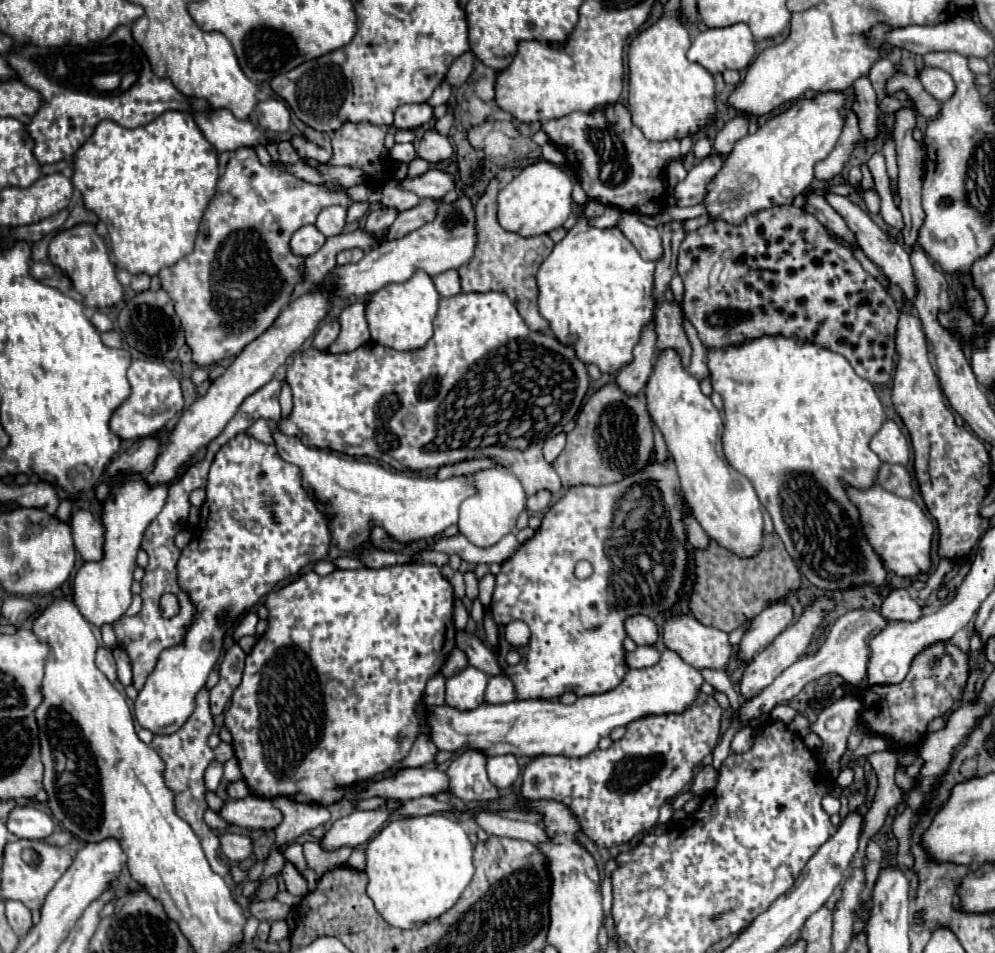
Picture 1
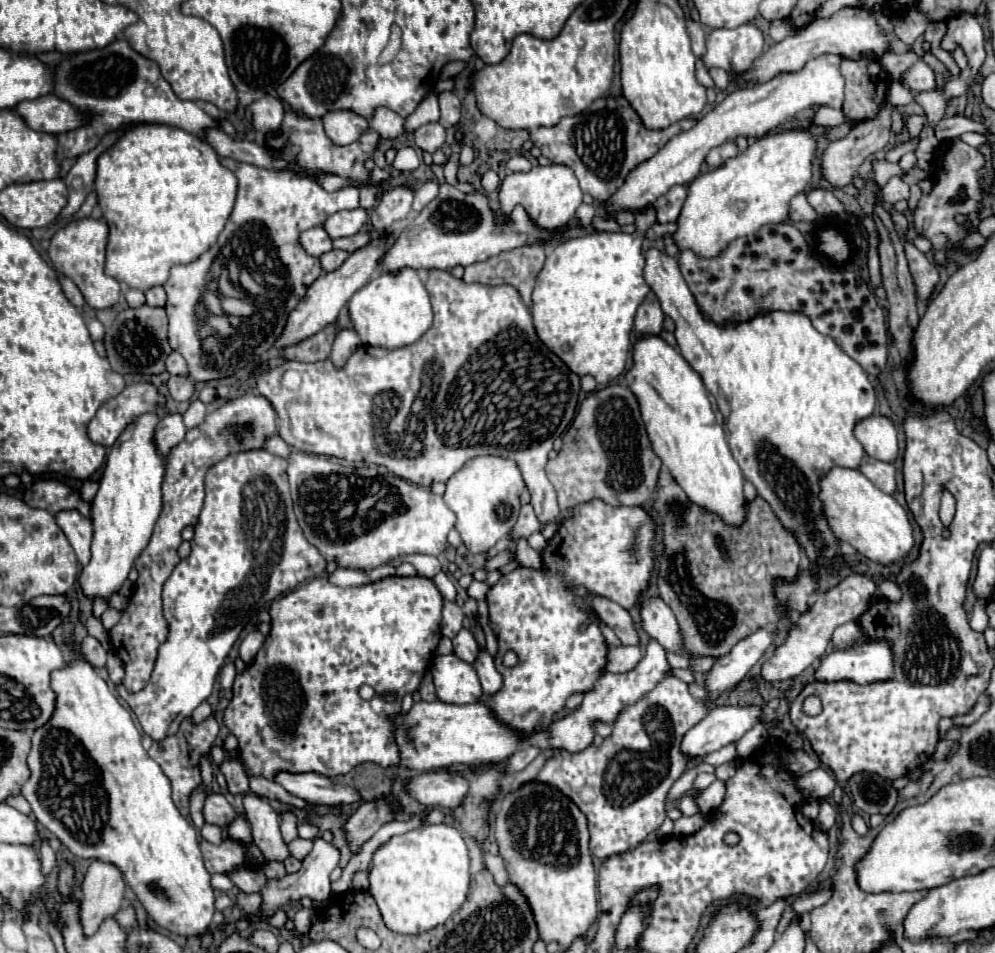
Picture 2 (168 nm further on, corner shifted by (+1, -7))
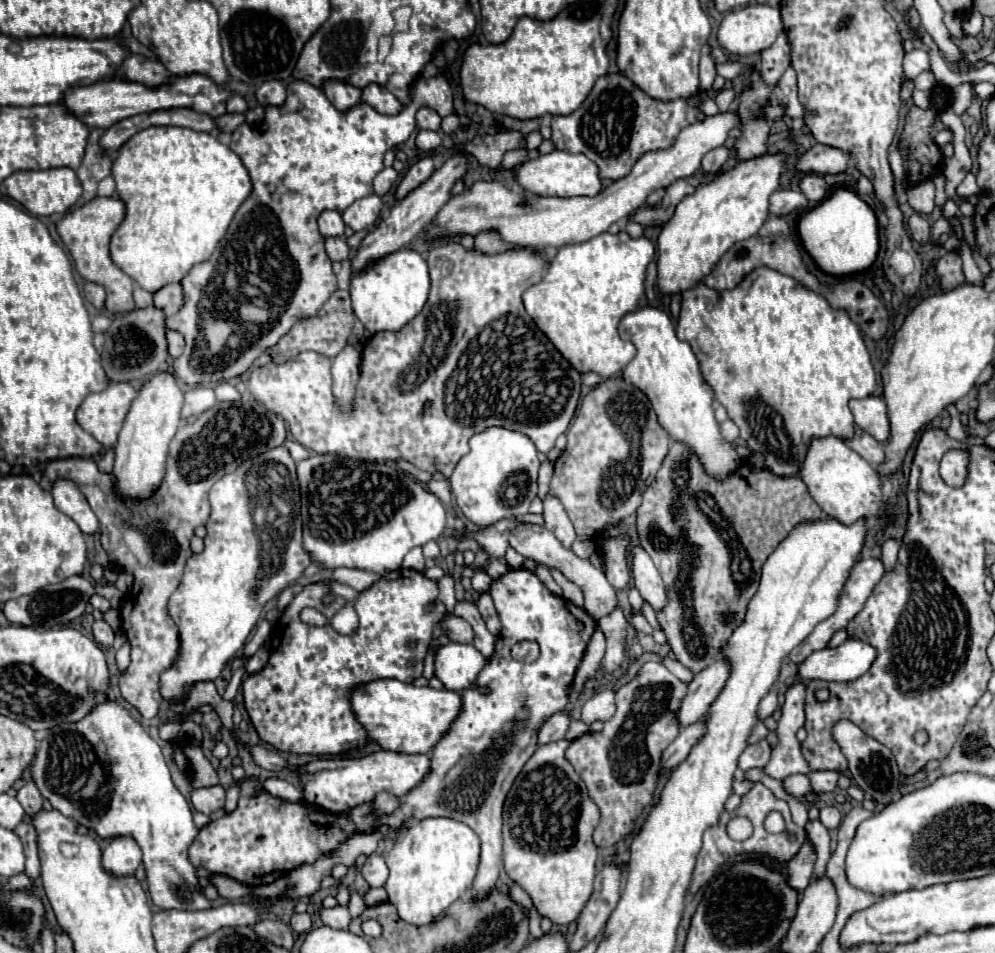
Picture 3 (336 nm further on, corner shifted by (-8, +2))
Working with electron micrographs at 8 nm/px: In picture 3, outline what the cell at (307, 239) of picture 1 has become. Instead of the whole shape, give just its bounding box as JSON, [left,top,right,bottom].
[318,211,344,237]

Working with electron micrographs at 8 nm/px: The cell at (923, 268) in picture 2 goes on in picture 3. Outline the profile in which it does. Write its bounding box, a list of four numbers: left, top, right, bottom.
[908,213,930,245]

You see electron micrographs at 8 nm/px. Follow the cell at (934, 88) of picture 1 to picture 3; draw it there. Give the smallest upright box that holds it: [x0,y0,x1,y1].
[904,47,930,79]

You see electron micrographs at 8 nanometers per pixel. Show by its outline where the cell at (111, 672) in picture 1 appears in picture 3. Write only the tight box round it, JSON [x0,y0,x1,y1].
[92,621,114,647]

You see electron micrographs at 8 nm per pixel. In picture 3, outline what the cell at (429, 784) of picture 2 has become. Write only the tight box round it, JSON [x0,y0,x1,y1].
[300,751,430,813]

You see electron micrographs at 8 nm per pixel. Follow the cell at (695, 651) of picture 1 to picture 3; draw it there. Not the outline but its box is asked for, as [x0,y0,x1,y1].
[632,547,668,611]

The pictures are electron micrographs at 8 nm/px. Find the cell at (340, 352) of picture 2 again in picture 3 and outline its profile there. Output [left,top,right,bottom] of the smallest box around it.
[332,343,360,411]

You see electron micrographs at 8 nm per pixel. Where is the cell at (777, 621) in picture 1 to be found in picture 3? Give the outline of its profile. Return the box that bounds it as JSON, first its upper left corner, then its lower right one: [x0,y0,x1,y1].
[678,657,730,727]

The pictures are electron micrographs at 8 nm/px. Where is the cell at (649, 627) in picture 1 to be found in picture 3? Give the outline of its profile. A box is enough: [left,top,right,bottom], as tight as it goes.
[510,525,620,621]

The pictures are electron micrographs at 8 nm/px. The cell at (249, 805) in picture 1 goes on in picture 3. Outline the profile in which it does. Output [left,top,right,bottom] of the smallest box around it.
[192,785,226,815]

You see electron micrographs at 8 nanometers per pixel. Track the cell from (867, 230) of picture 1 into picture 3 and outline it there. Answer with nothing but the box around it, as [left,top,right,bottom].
[800,175,828,205]

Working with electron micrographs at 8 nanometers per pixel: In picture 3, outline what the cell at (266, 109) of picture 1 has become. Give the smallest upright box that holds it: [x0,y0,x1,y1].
[256,81,286,107]

